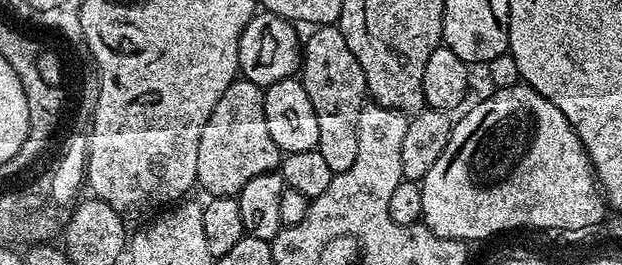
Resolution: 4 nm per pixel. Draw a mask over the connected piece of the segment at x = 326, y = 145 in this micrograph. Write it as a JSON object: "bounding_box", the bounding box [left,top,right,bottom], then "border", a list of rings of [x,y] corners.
{"bounding_box":[301,25,369,175],"border":[[[319,25],[312,31],[315,32],[308,39],[306,36],[301,47],[301,82],[317,113],[317,150],[325,157],[329,169],[340,175],[357,161],[357,121],[361,121],[361,113],[369,99],[367,82],[357,57],[353,57],[353,49],[345,45],[345,37],[338,26]]]}

